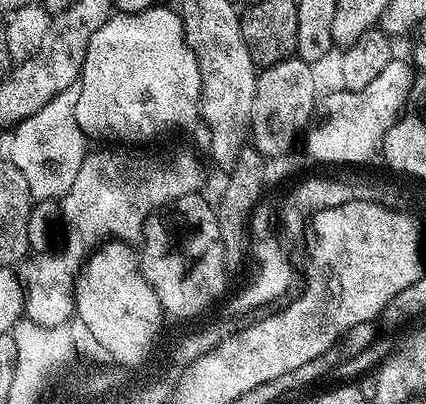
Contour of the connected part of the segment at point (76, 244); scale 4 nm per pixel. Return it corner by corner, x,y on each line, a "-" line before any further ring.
61,201
60,206
61,231
64,233
62,249
34,252
20,262
17,271
23,282
26,318
41,327
49,328
64,326
67,323
65,321
74,316
75,280
86,261
88,250
95,247
91,241
83,241
83,237
79,237
83,229
75,229
75,225
71,225
71,217
62,217
67,214
66,203

